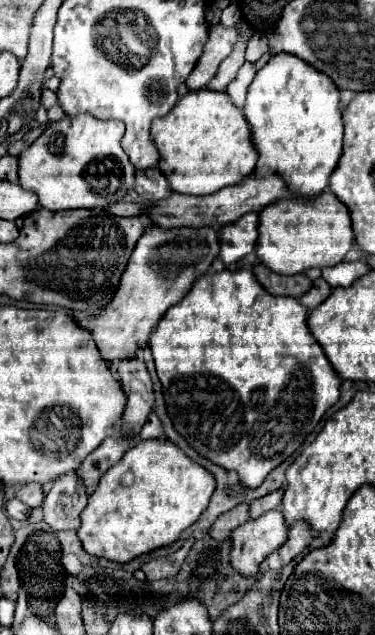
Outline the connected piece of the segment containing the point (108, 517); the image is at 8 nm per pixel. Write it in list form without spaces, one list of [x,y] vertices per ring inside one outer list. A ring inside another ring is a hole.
[[[139,440],[133,448],[129,448],[123,458],[111,466],[105,476],[101,478],[95,492],[89,496],[89,502],[85,510],[81,512],[81,526],[77,530],[77,536],[85,548],[87,554],[105,558],[117,564],[131,562],[133,558],[153,552],[157,548],[173,544],[185,528],[189,528],[201,512],[207,508],[209,498],[215,490],[215,478],[209,474],[203,466],[195,464],[191,458],[187,458],[173,442],[169,440]],[[131,474],[131,480],[127,486],[123,486],[123,478]]]

